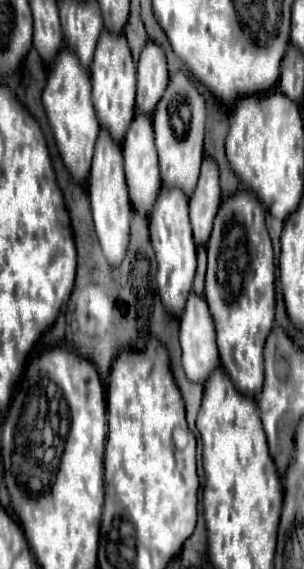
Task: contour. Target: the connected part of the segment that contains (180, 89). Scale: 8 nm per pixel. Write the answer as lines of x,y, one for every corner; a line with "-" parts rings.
175,72
169,78
167,90
153,112
153,130
155,130
155,146
159,154
161,166
161,182
163,186
175,186
185,190
191,196
193,186
199,178
199,168
203,160
203,132
205,132
205,98
195,88
195,84
183,72

